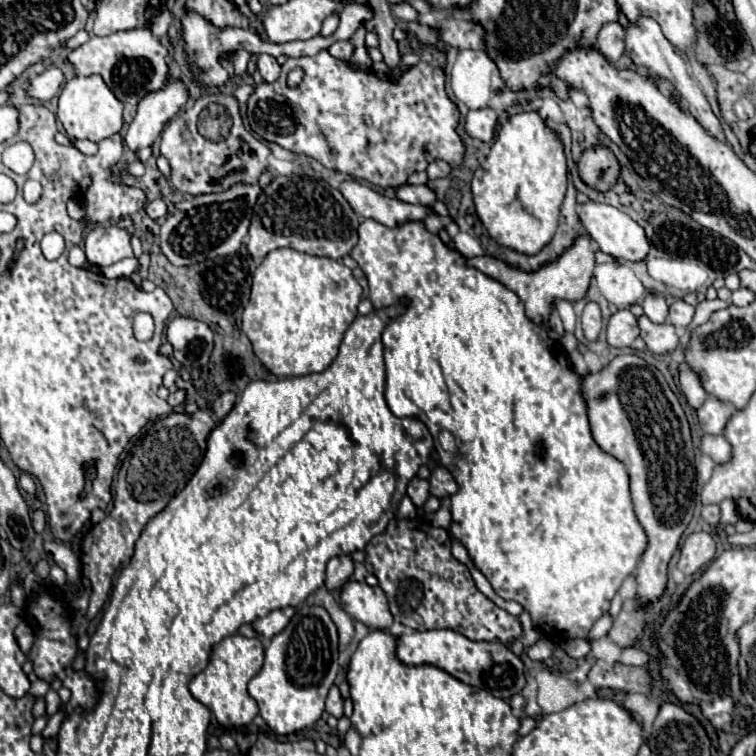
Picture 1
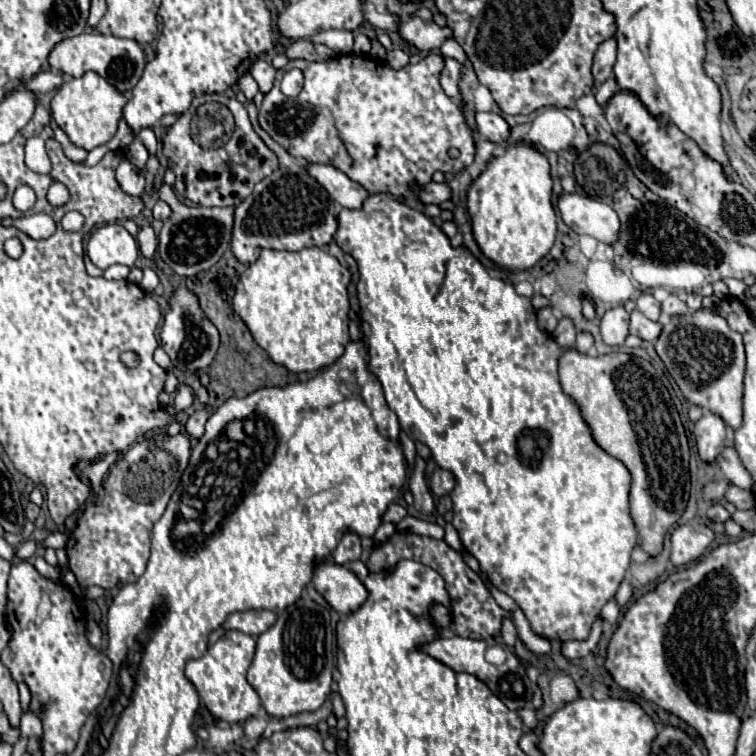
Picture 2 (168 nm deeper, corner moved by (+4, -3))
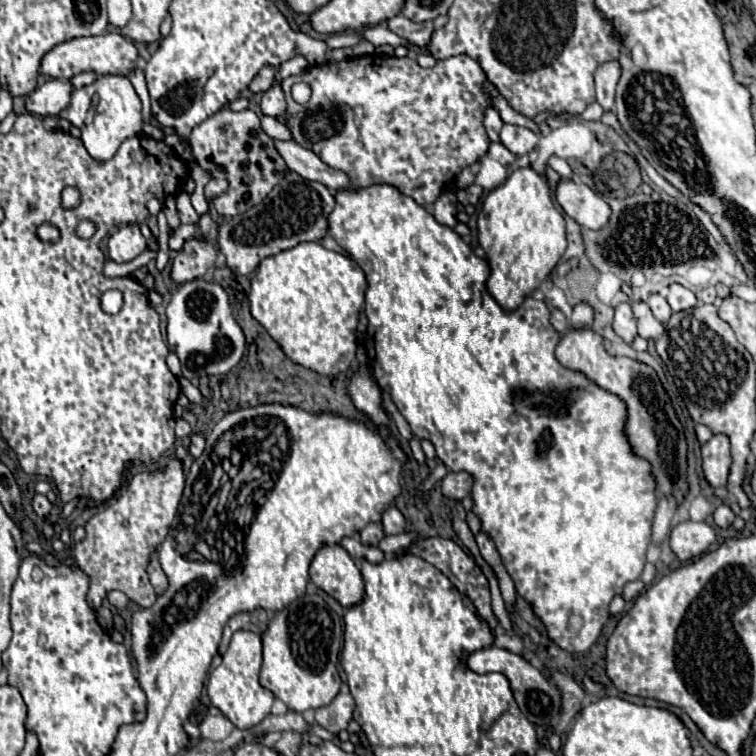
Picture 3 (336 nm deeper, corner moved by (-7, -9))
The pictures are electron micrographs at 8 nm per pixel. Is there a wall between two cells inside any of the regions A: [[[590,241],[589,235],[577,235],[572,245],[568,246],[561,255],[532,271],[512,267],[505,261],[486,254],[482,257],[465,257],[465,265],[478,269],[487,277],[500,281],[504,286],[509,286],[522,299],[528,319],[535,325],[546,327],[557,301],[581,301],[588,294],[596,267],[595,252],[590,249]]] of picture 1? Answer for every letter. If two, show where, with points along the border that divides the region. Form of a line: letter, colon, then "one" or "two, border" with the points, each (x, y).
A: one

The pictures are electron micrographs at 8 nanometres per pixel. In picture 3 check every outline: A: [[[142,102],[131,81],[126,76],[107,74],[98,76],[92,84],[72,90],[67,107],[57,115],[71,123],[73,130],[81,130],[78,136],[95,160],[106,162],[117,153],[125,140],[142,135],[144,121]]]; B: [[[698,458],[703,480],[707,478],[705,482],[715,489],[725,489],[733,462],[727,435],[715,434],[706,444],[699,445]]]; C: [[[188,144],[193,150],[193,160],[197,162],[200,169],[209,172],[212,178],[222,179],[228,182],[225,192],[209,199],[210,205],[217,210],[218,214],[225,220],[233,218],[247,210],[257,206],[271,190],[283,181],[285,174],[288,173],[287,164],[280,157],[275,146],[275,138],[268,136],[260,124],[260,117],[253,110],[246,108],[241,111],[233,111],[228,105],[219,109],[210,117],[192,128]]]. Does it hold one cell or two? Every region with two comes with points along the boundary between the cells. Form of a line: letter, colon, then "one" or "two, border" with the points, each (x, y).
A: one
B: one
C: one

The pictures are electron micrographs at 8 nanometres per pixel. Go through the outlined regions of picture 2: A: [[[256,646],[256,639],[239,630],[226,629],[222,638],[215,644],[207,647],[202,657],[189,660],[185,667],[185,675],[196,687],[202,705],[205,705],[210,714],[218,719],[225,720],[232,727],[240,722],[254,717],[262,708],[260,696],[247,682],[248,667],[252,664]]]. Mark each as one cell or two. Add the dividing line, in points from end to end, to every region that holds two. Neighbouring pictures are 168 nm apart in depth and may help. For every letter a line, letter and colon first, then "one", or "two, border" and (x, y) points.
A: one

